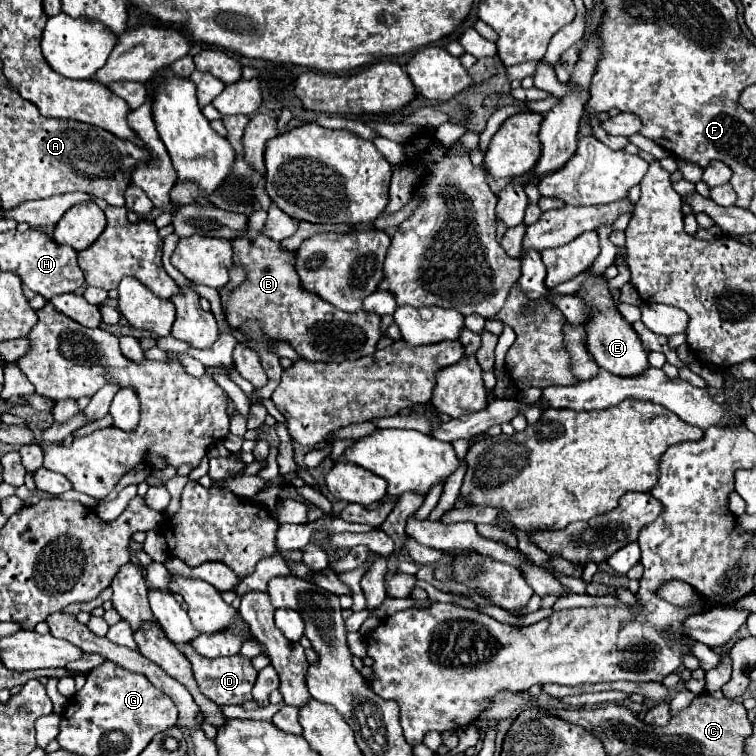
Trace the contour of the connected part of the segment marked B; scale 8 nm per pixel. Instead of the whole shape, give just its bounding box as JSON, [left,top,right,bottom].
[220,210,382,362]

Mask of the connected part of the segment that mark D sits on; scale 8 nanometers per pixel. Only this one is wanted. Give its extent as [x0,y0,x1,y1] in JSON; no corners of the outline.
[178,646,258,704]

